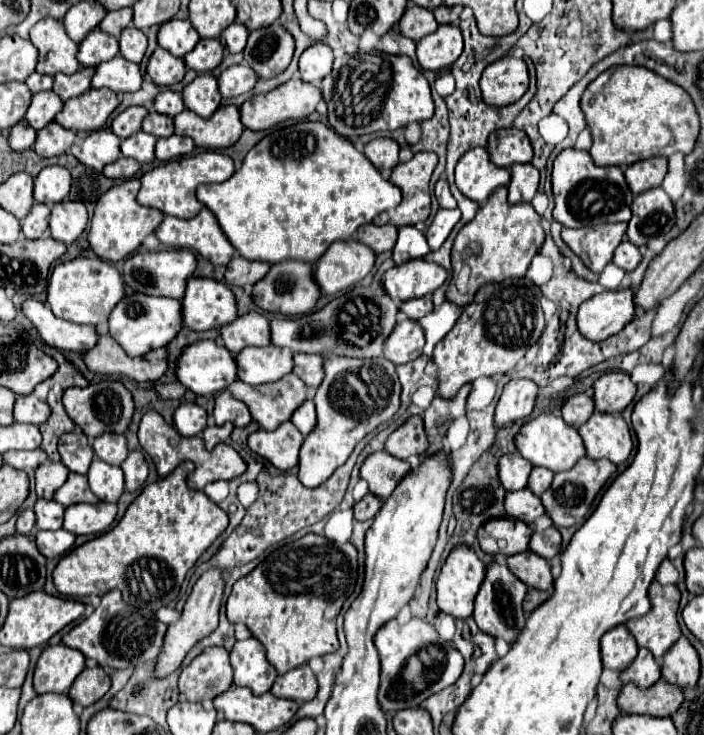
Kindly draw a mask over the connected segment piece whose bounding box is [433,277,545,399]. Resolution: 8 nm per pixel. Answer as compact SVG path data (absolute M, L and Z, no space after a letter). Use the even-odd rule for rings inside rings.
M527 277L483 285L473 303L463 309L455 327L435 345L433 361L439 365L439 395L451 399L465 383L513 371L545 329L541 297L541 289Z

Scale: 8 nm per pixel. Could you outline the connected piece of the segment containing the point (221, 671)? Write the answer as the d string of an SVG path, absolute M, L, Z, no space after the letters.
M207 647L201 655L197 655L187 667L183 667L179 675L179 693L187 697L187 701L207 701L215 699L223 691L233 685L233 669L229 663L229 651L223 647Z

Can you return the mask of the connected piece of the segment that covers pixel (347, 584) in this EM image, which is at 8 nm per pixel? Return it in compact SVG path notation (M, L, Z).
M307 533L305 537L275 549L247 577L233 585L231 597L227 599L227 619L231 623L245 623L249 627L253 637L265 645L267 661L281 675L301 667L311 657L323 657L339 649L335 617L339 615L345 599L353 593L353 577L357 583L357 549L351 543L337 545L321 535Z

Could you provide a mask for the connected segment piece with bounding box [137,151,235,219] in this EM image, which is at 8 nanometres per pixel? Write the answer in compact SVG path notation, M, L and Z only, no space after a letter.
M203 151L199 155L181 157L169 163L161 163L159 167L147 171L141 177L141 191L137 195L137 201L145 207L153 207L163 211L165 215L173 215L179 219L191 219L195 217L203 205L197 201L195 191L201 183L223 183L235 173L233 161L229 155L217 153L217 151Z

